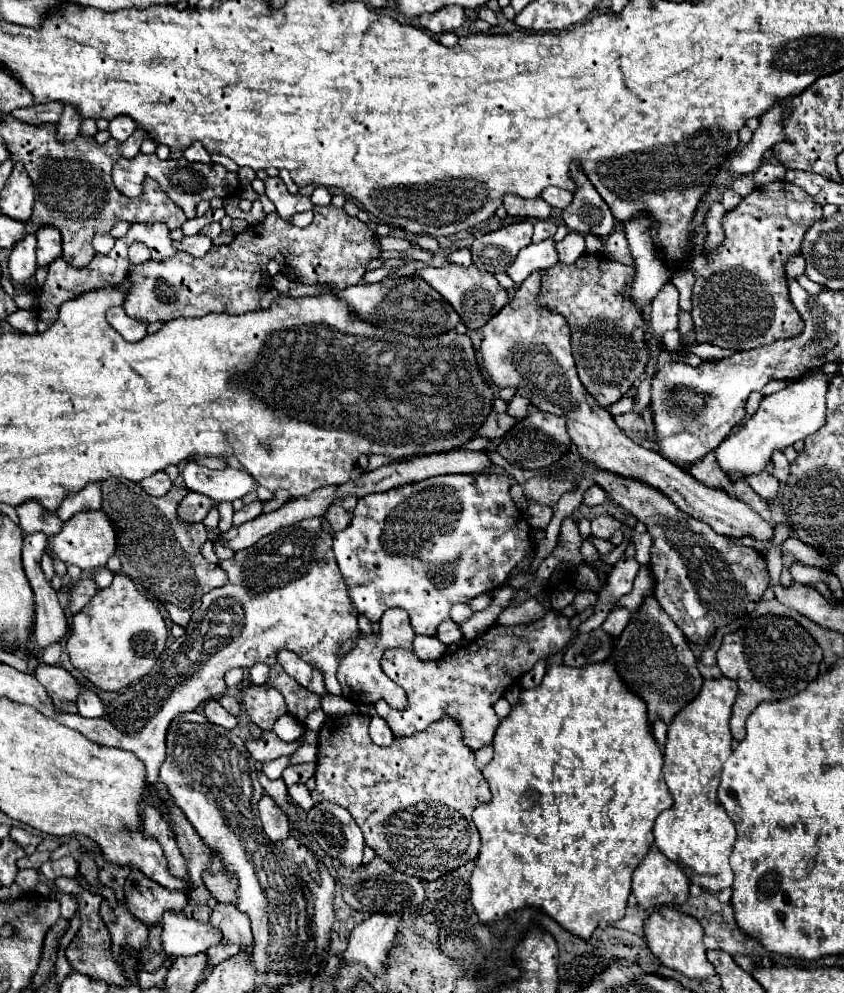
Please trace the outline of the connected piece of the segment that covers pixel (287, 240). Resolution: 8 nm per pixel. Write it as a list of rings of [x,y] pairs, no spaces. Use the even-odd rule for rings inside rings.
[[[334,205],[328,207],[314,207],[314,221],[308,227],[294,227],[290,221],[282,219],[278,213],[266,215],[266,219],[258,225],[250,225],[246,231],[236,235],[236,239],[230,245],[214,245],[208,255],[196,259],[192,255],[178,253],[164,261],[146,261],[142,265],[132,267],[132,291],[128,293],[124,301],[124,311],[140,321],[172,321],[178,317],[202,317],[208,313],[228,313],[228,315],[240,315],[248,311],[260,311],[260,299],[268,293],[268,261],[276,259],[280,263],[282,273],[304,285],[318,285],[328,283],[332,287],[346,289],[348,285],[358,285],[366,263],[370,259],[376,259],[380,255],[380,249],[374,243],[372,229],[362,223],[358,217],[350,217],[344,209],[338,209]]]

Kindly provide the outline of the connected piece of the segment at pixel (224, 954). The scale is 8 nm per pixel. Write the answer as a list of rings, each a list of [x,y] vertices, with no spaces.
[[[220,943],[220,945],[216,945],[216,947],[210,947],[210,949],[206,951],[206,955],[208,955],[210,965],[216,965],[216,963],[228,959],[230,955],[236,955],[238,951],[240,951],[240,949],[238,949],[236,945],[224,945],[224,943]]]

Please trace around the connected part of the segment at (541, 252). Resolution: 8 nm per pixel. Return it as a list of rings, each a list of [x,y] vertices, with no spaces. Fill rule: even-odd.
[[[546,239],[540,243],[532,243],[520,251],[520,255],[514,259],[514,263],[508,267],[508,275],[516,285],[520,285],[532,271],[536,269],[548,269],[558,263],[558,253],[556,253],[556,241]]]

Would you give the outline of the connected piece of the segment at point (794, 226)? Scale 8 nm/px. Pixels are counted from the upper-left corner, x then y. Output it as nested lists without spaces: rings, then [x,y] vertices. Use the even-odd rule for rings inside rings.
[[[772,181],[762,187],[756,187],[748,197],[740,201],[740,205],[728,211],[722,219],[726,239],[718,247],[712,263],[706,263],[702,255],[692,257],[686,269],[696,271],[696,283],[692,293],[692,319],[696,325],[696,339],[698,343],[710,343],[724,349],[748,351],[754,347],[762,347],[774,343],[776,339],[786,339],[802,333],[804,321],[794,309],[790,295],[788,295],[788,279],[786,279],[786,265],[800,253],[802,239],[816,223],[822,219],[822,205],[818,205],[808,193],[788,181]]]

